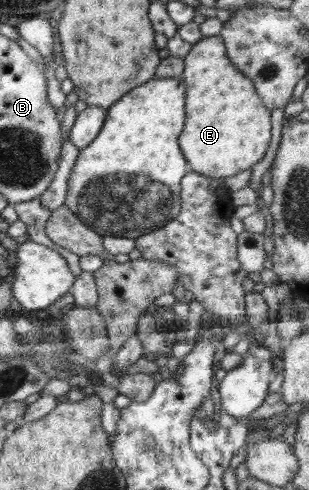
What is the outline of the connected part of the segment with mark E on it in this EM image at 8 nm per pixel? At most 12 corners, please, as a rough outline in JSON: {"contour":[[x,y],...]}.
{"contour":[[221,35],[183,61],[191,170],[253,168],[269,108]]}

